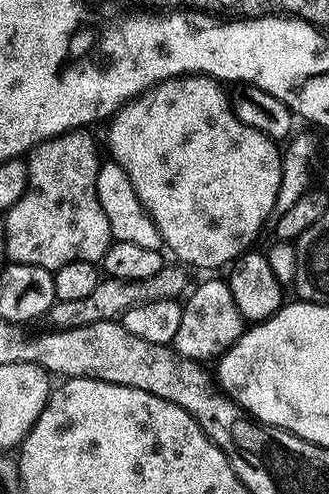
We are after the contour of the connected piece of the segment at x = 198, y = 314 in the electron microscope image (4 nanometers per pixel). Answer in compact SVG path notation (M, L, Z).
M228 280L205 281L191 293L184 298L181 307L183 320L179 323L172 348L193 361L209 363L209 360L212 362L220 358L222 353L227 352L240 339L243 318L239 315L239 307L235 307L235 298L231 296Z

